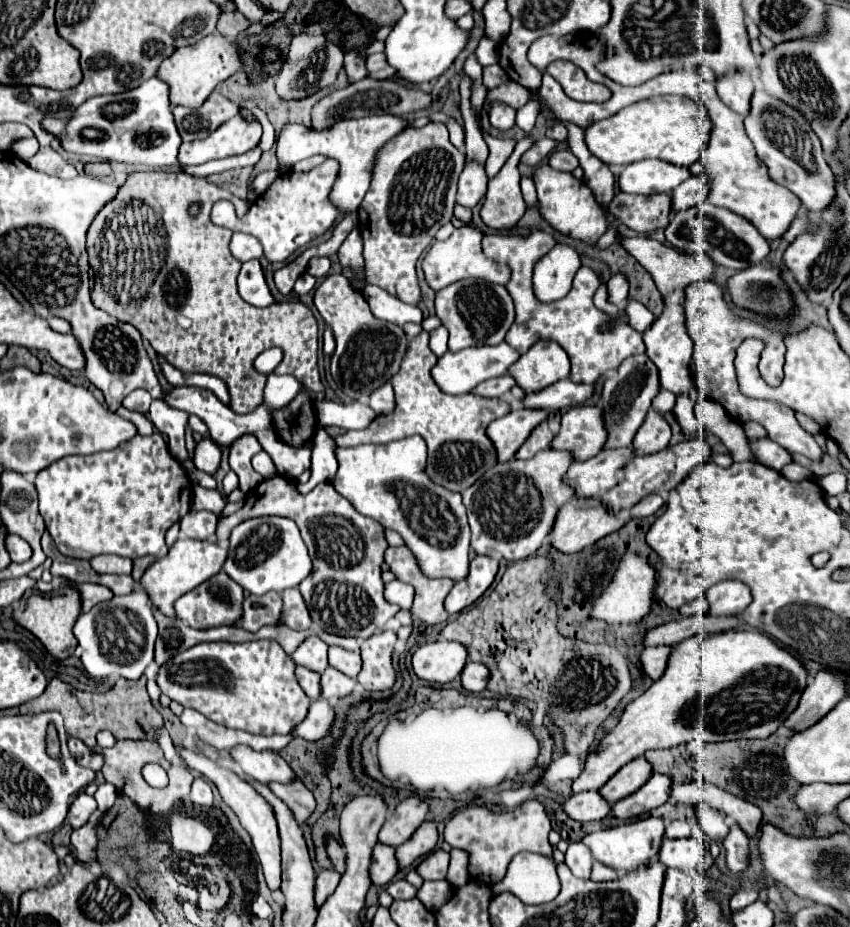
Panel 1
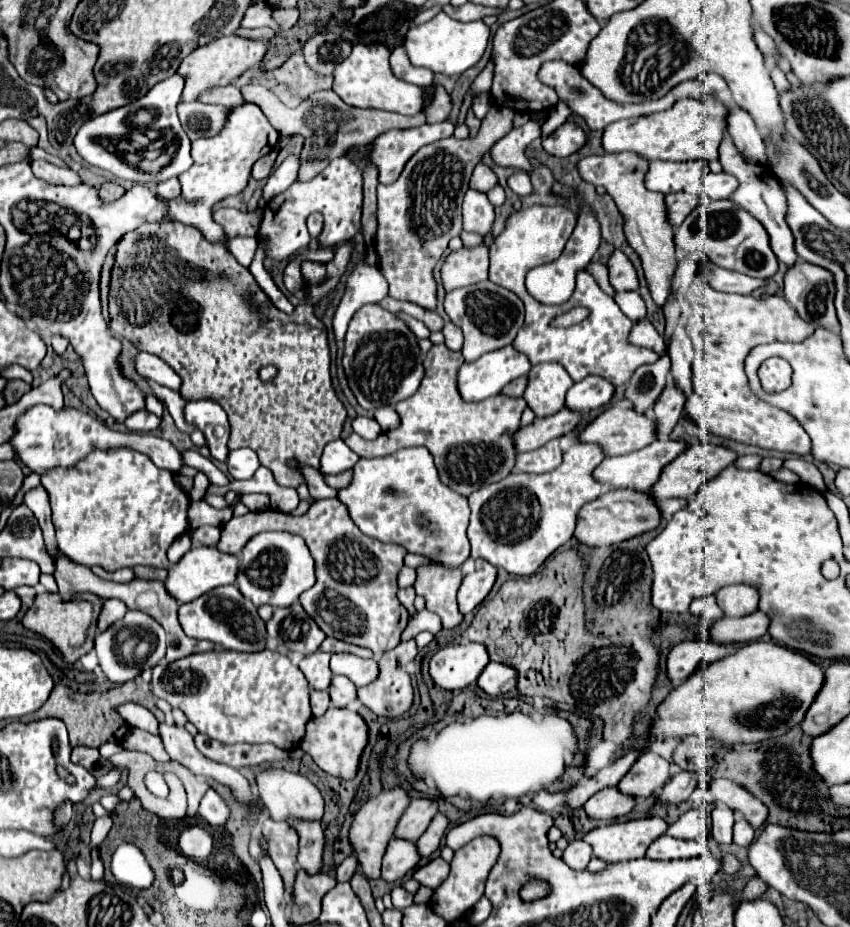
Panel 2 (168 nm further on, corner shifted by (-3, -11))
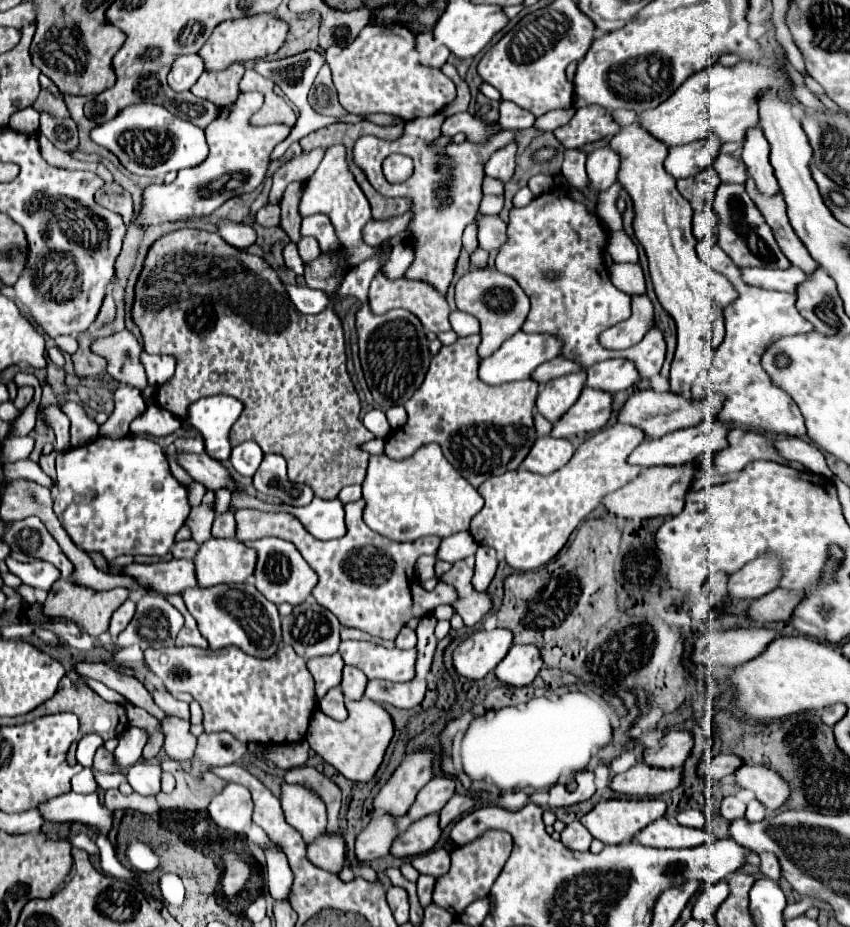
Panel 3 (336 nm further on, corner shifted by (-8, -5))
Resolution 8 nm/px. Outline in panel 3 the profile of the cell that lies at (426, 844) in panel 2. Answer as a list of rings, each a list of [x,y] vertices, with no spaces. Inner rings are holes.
[[[454,794],[448,804],[442,808],[440,812],[440,828],[446,828],[446,824],[450,824],[452,820],[460,818],[466,810],[472,810],[476,806],[478,798],[470,796],[470,794]]]

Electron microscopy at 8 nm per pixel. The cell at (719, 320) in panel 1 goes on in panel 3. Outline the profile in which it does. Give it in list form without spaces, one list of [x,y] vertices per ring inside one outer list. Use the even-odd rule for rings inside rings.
[[[710,232],[704,240],[696,244],[698,258],[706,262],[716,272],[722,272],[728,276],[734,286],[738,286],[740,298],[736,298],[726,310],[726,338],[720,344],[720,348],[714,354],[712,366],[708,370],[706,380],[698,378],[692,386],[692,396],[702,398],[708,392],[720,392],[724,394],[724,406],[718,414],[718,418],[730,422],[730,424],[746,424],[748,428],[758,428],[764,432],[774,434],[790,434],[790,436],[806,436],[804,418],[796,406],[796,402],[776,384],[772,384],[770,376],[760,366],[760,358],[766,352],[766,348],[784,336],[804,334],[810,332],[812,326],[806,322],[806,318],[800,316],[796,310],[796,294],[776,292],[776,290],[764,290],[742,282],[740,268],[730,262],[726,252],[718,246],[718,234]]]

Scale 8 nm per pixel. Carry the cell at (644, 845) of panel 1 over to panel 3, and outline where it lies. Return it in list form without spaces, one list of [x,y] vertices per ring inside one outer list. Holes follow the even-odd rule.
[[[646,798],[646,800],[602,800],[598,802],[588,814],[584,814],[580,818],[580,822],[590,830],[590,834],[598,840],[602,840],[604,844],[620,844],[620,842],[628,842],[634,838],[634,834],[638,834],[638,830],[646,828],[650,822],[662,818],[666,812],[666,804],[664,800],[658,798]]]

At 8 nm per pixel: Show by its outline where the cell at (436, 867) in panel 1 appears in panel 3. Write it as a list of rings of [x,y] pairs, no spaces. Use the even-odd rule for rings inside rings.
[[[440,848],[440,850],[430,850],[422,856],[414,856],[412,858],[412,866],[420,872],[420,874],[430,874],[434,878],[446,874],[446,870],[450,868],[450,854]]]

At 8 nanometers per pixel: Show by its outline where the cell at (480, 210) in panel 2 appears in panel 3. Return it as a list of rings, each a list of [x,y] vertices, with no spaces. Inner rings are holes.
[[[478,216],[478,240],[482,250],[500,250],[500,246],[506,244],[506,238],[506,224],[498,216]]]

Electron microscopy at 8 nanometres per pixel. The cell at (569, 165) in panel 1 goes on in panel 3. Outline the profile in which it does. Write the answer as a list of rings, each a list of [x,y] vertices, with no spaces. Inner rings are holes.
[[[640,122],[624,126],[610,140],[610,146],[614,146],[614,150],[618,150],[622,156],[618,180],[634,200],[634,232],[646,250],[656,298],[674,318],[678,328],[678,348],[670,368],[670,390],[690,394],[692,384],[706,362],[710,362],[714,346],[722,336],[722,312],[738,298],[738,292],[724,274],[712,270],[696,256],[692,206],[676,190],[676,180],[664,170],[668,146],[646,132]]]

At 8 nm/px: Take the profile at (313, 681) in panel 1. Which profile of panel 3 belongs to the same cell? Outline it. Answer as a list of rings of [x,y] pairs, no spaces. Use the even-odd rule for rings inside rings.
[[[340,688],[330,690],[330,694],[326,694],[326,698],[322,698],[320,708],[324,714],[328,714],[334,720],[346,720],[348,718],[348,710],[344,706],[344,694]]]

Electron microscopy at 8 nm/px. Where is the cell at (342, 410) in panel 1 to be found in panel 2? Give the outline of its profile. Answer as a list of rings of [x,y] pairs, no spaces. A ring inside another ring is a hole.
[[[357,416],[351,422],[351,426],[353,426],[353,432],[359,434],[361,438],[365,438],[365,440],[375,440],[379,436],[379,432],[381,432],[381,426],[377,424],[377,420],[367,418],[367,416]]]

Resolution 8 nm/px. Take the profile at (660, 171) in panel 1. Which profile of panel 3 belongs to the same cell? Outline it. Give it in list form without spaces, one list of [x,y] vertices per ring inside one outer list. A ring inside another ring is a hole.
[[[714,132],[704,140],[672,146],[664,162],[666,172],[672,174],[676,180],[696,176],[700,170],[714,164],[714,158],[718,158],[720,154],[720,146],[722,146],[722,140]]]

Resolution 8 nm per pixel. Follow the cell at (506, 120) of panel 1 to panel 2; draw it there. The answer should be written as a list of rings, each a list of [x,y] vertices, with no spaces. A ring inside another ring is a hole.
[[[529,120],[529,130],[525,126],[511,130],[501,140],[497,140],[495,146],[491,148],[493,160],[501,166],[522,167],[524,171],[531,173],[534,167],[525,158],[525,148],[529,142],[539,138],[539,130],[541,130],[541,122],[533,122],[533,120]]]

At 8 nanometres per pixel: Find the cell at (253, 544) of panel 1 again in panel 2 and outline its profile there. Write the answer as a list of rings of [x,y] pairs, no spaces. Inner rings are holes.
[[[261,532],[253,536],[241,550],[239,560],[235,586],[255,606],[289,606],[299,598],[301,592],[315,584],[315,570],[309,548],[301,536],[291,532]]]

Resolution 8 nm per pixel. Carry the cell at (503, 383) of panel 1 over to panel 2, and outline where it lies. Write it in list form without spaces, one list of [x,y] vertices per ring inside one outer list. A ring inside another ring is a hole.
[[[521,376],[521,378],[513,380],[513,382],[509,382],[509,384],[501,390],[501,394],[503,394],[503,396],[509,396],[509,398],[517,398],[517,396],[523,394],[525,384],[527,384],[527,376]]]

